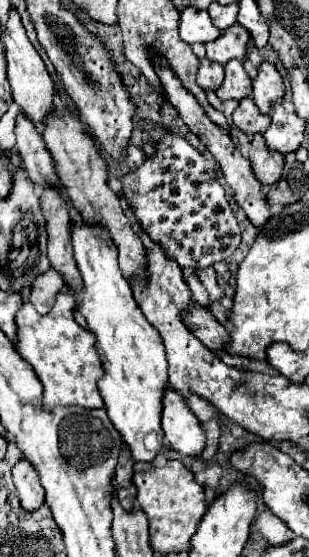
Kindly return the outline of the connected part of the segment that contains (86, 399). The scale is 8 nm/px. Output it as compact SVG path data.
M60 293L48 315L40 315L32 303L24 303L16 315L16 349L32 365L34 373L44 385L44 409L48 411L60 405L78 405L86 409L104 407L98 391L98 379L104 375L104 369L94 347L94 335L74 321L74 307L74 297L70 293Z

